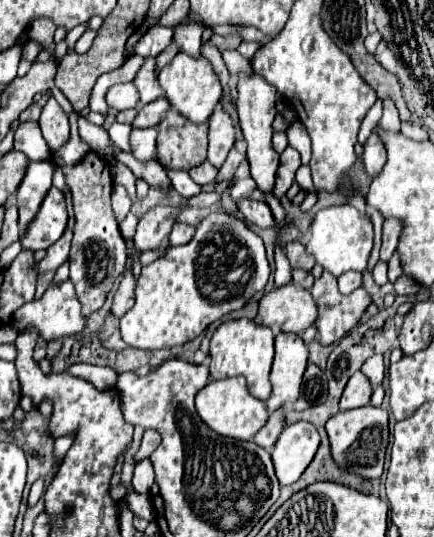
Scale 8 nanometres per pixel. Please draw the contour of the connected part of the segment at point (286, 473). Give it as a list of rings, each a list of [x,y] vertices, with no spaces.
[[[296,422],[282,430],[274,448],[272,462],[282,486],[296,482],[312,462],[320,444],[318,430],[310,422]]]

